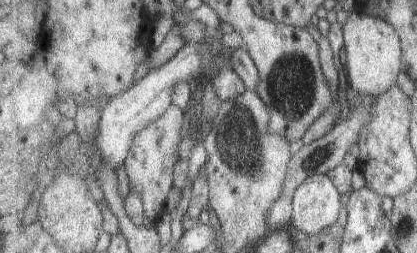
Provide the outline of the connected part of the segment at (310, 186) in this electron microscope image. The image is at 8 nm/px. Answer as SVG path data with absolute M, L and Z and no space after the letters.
M329 174L308 177L296 193L293 227L311 234L333 227L346 214L343 194Z

